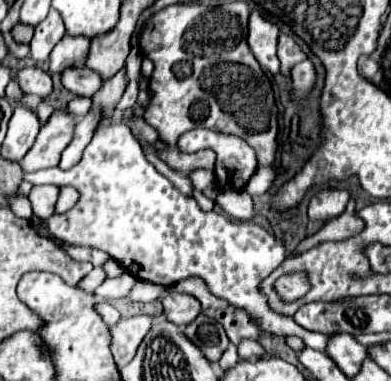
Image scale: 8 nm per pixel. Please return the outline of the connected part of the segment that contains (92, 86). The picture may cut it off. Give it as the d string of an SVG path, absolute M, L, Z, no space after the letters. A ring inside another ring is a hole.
M66 68L60 72L60 80L66 90L78 96L92 96L102 86L100 76L88 68Z

